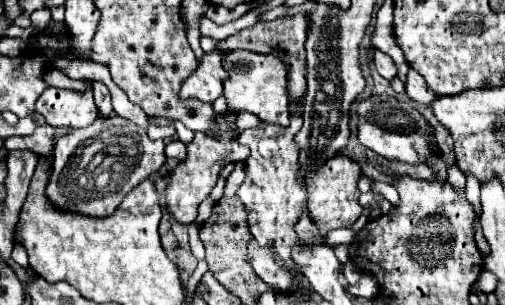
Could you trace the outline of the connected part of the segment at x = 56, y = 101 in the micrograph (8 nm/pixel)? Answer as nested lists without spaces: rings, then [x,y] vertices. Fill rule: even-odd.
[[[47,88],[35,104],[35,110],[45,116],[51,126],[73,126],[81,128],[91,124],[97,118],[95,102],[91,92],[59,90]]]

